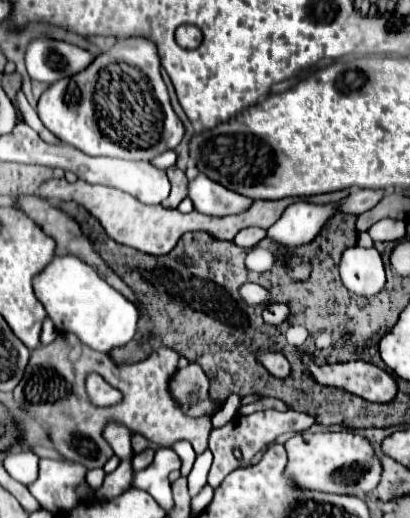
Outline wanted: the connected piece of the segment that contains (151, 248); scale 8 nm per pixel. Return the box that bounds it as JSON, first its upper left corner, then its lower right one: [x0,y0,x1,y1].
[38,166,296,254]

